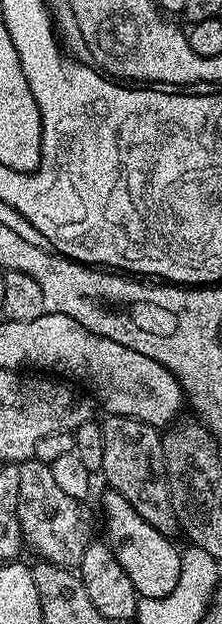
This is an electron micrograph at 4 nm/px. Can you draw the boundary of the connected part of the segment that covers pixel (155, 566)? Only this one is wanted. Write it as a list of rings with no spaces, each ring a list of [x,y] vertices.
[[[107,491],[103,497],[103,511],[107,515],[106,544],[114,549],[117,563],[121,563],[123,569],[133,571],[136,594],[140,598],[169,595],[169,591],[177,587],[177,579],[181,575],[183,554],[180,546],[175,546],[168,534],[145,523],[145,519],[133,511],[133,503],[129,503],[125,495]]]

